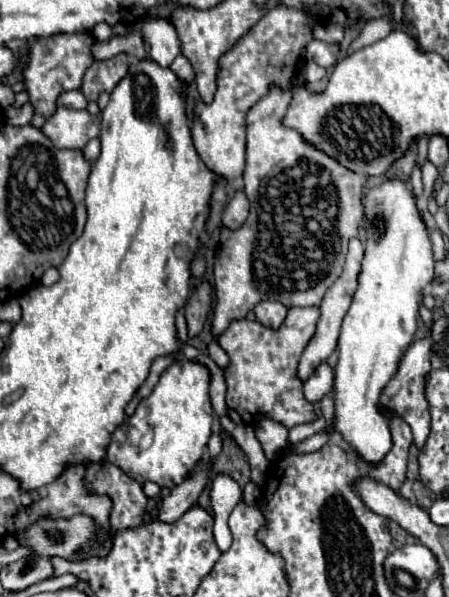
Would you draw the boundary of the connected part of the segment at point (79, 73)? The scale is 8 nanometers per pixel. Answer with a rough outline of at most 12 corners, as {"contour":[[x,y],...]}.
{"contour":[[87,32],[35,38],[23,84],[51,118],[95,60]]}

